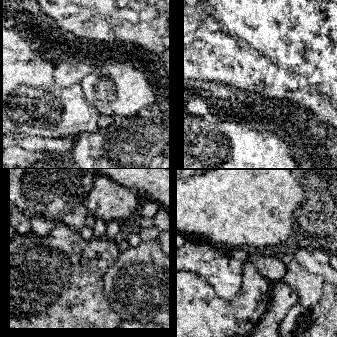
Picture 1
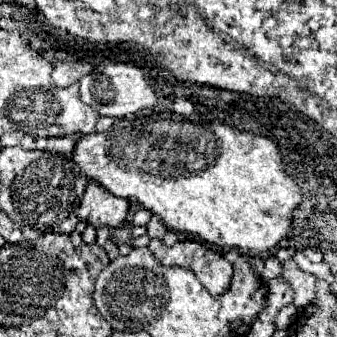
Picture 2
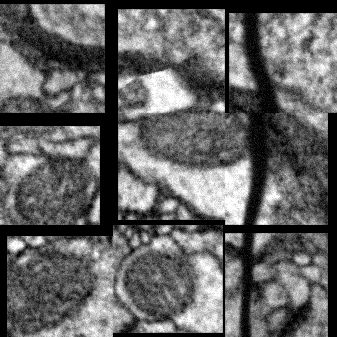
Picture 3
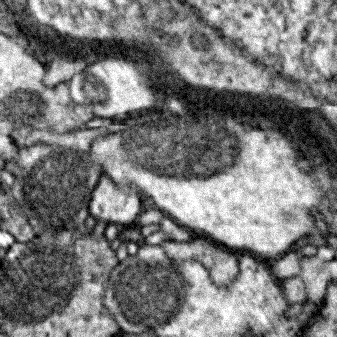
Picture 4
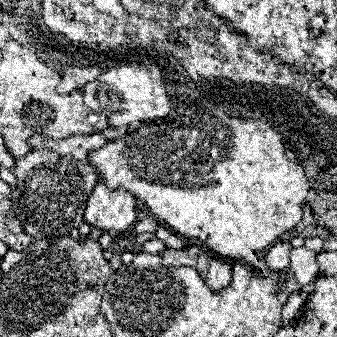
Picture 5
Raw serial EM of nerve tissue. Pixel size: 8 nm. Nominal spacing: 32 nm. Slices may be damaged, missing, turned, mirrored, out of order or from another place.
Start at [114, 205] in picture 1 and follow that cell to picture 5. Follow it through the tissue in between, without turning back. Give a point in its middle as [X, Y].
[114, 211]

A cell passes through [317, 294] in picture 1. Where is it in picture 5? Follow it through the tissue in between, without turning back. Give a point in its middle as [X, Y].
[304, 262]

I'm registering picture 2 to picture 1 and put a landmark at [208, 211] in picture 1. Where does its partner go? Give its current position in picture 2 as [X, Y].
[200, 210]

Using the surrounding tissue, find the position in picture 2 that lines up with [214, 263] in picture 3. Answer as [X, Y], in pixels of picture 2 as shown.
[192, 275]

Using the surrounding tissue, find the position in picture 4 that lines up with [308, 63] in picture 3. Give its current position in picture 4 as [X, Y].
[306, 53]

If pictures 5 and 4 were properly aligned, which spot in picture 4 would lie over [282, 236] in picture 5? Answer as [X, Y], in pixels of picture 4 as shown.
[295, 245]

